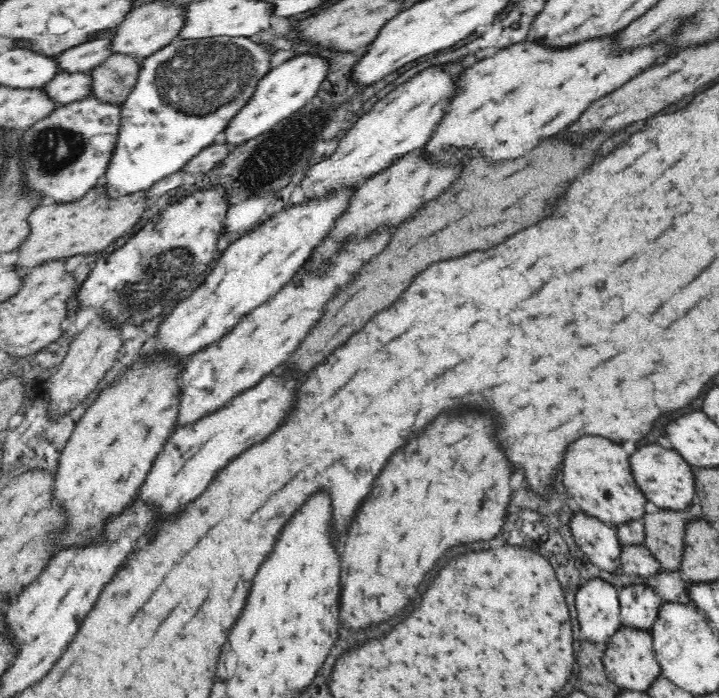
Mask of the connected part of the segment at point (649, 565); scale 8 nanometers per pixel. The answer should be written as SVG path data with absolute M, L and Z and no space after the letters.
M626 544L620 548L619 572L626 575L654 576L661 572L660 563L652 556L652 553L644 544Z

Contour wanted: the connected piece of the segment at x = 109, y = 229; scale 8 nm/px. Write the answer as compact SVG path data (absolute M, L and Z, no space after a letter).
M101 185L96 186L90 192L87 192L81 199L66 204L41 203L28 214L28 227L30 232L28 236L18 244L18 258L12 264L16 270L30 270L35 266L47 263L53 260L66 260L76 255L94 255L108 248L116 238L124 236L131 232L134 224L142 218L144 208L150 204L144 197L144 191L138 191L126 196L119 196L115 199L108 199Z

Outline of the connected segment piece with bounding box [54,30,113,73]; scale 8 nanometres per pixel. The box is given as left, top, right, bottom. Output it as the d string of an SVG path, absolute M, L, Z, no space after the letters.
M113 30L102 31L97 37L84 44L76 45L54 57L60 73L89 72L102 64L110 54L110 40Z

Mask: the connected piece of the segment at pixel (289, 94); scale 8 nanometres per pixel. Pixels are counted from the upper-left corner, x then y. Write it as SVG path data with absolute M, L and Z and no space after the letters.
M318 55L292 57L278 65L276 69L268 71L262 79L258 80L256 90L252 92L250 100L228 120L228 124L224 126L216 143L230 145L230 148L237 147L260 136L260 134L264 134L280 120L292 116L296 110L306 106L316 96L320 84L326 78L326 72L328 72L328 61Z

